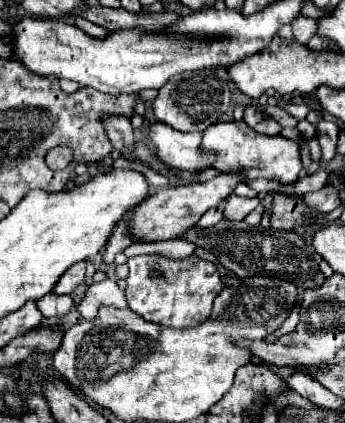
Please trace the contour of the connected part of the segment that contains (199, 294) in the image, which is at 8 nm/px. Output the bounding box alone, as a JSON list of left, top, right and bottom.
[126,256,222,328]

